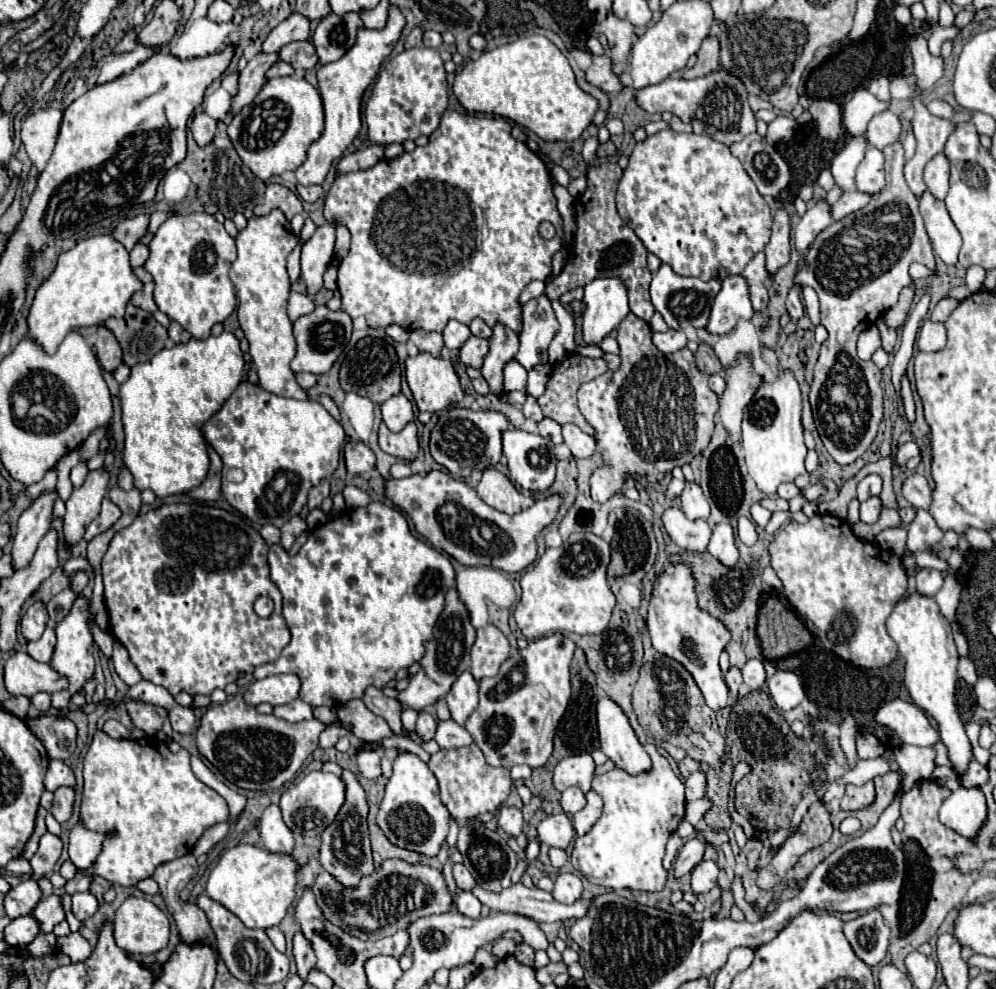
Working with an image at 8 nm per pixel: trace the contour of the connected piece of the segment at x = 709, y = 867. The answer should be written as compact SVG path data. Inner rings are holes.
M701 861L693 871L691 871L691 889L695 895L709 893L713 887L717 887L717 877L719 877L719 867L715 861Z

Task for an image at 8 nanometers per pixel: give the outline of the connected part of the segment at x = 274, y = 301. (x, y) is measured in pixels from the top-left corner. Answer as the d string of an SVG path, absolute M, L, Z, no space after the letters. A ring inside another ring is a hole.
M271 211L265 217L253 217L249 219L247 227L237 235L237 259L231 265L229 277L237 289L237 317L249 341L249 355L257 369L261 387L281 397L309 399L307 391L299 387L299 383L295 381L295 373L289 367L297 347L293 325L287 317L287 301L291 293L287 255L293 247L295 235L281 211Z

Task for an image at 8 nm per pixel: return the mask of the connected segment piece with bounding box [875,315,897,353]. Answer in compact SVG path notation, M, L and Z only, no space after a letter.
M883 315L883 317L879 317L879 321L877 321L875 325L877 325L879 333L881 333L881 343L883 343L883 349L885 349L887 353L891 353L891 351L893 351L893 347L895 347L895 337L897 337L895 329L887 327L887 323L885 323L885 315Z

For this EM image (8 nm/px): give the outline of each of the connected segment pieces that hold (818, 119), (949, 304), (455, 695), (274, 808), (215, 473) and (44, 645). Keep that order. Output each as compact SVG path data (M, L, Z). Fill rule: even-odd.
M815 99L809 107L813 121L817 125L817 133L827 139L835 141L841 133L841 109L835 101L829 99Z
M943 297L943 299L935 305L935 309L931 311L931 319L935 319L935 321L945 321L957 305L959 305L957 299L953 299L953 297Z
M469 671L461 673L455 683L451 685L449 693L445 695L451 717L459 723L465 725L467 715L477 707L477 681Z
M269 805L257 825L259 833L261 833L261 843L265 845L265 849L273 851L273 853L291 853L293 851L293 833L291 829L283 823L283 815L279 805Z
M209 447L209 459L211 459L211 467L209 467L209 473L207 473L205 481L201 485L193 487L189 493L185 493L187 497L197 499L197 501L217 501L221 497L221 491L219 491L221 459L219 459L219 455L211 447Z
M51 627L45 629L45 633L41 635L41 639L37 641L27 641L27 653L41 663L49 663L51 655L55 649L55 631Z

